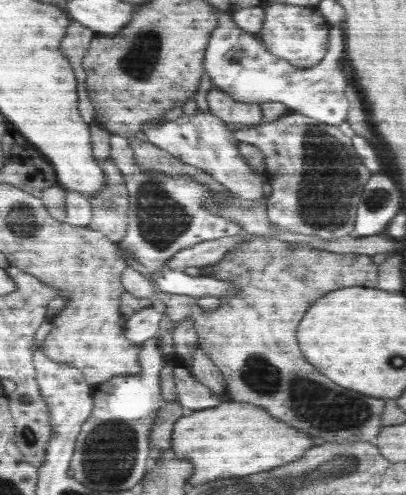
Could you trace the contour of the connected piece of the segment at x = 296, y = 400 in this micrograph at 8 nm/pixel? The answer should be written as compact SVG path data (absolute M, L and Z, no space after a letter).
M257 236L226 253L218 264L212 266L210 277L217 278L218 281L236 283L237 291L242 291L240 297L220 297L220 306L212 312L202 310L196 304L196 300L190 297L156 291L154 298L164 303L164 315L171 319L174 328L184 319L194 321L199 347L224 375L228 385L228 399L264 407L272 417L286 421L288 425L294 425L294 429L302 429L304 433L309 433L314 445L373 441L382 428L381 415L385 400L366 397L362 393L354 393L354 390L342 389L340 385L332 383L328 377L318 373L318 369L306 363L294 337L296 327L308 311L308 307L326 293L356 286L378 287L378 265L373 263L371 257L356 253L330 253L322 249L312 249L308 245L292 248L276 237Z

